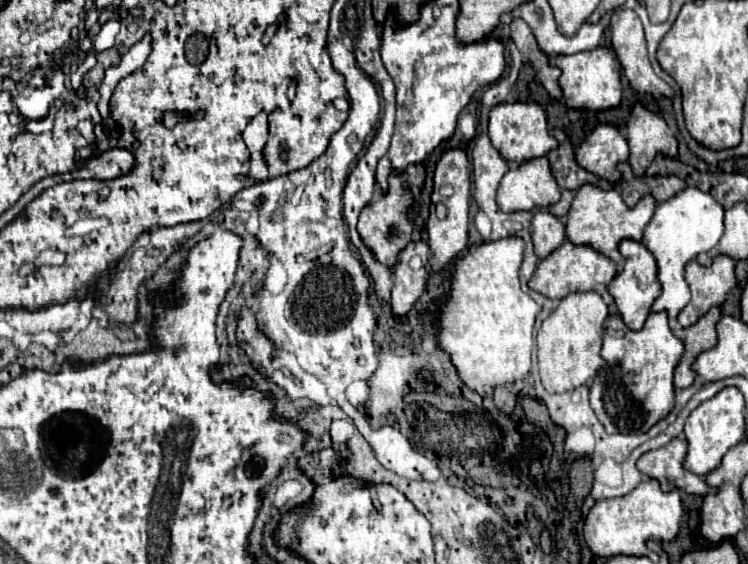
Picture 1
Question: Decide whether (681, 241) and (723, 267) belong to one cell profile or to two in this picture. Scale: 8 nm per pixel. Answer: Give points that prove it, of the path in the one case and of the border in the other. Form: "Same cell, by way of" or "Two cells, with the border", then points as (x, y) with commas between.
Two cells, with the border (675, 322), (681, 310), (691, 301), (690, 288), (684, 277), (684, 269), (691, 260), (696, 259)

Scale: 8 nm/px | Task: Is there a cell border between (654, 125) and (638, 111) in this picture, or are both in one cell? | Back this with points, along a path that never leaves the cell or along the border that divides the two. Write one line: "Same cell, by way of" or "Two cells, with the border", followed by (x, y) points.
Same cell, by way of (647, 118)

